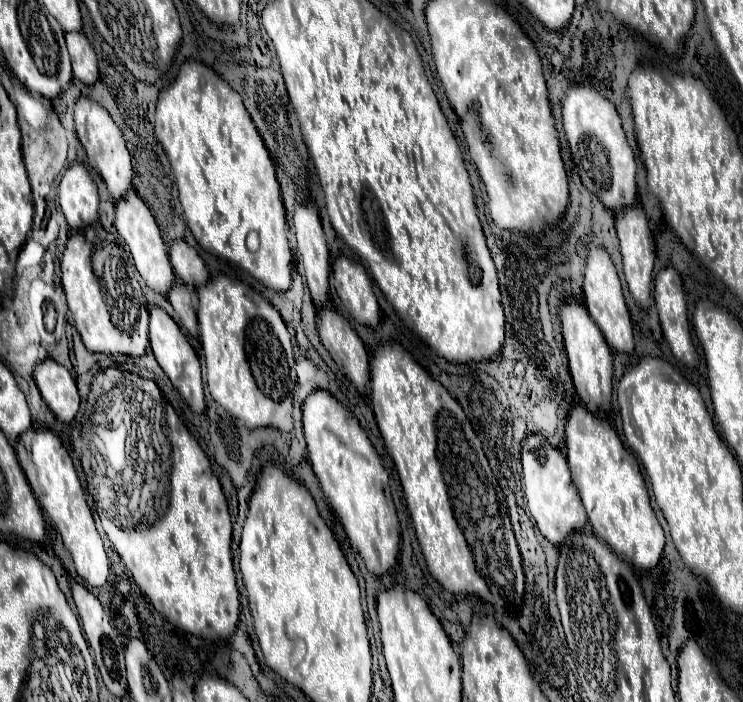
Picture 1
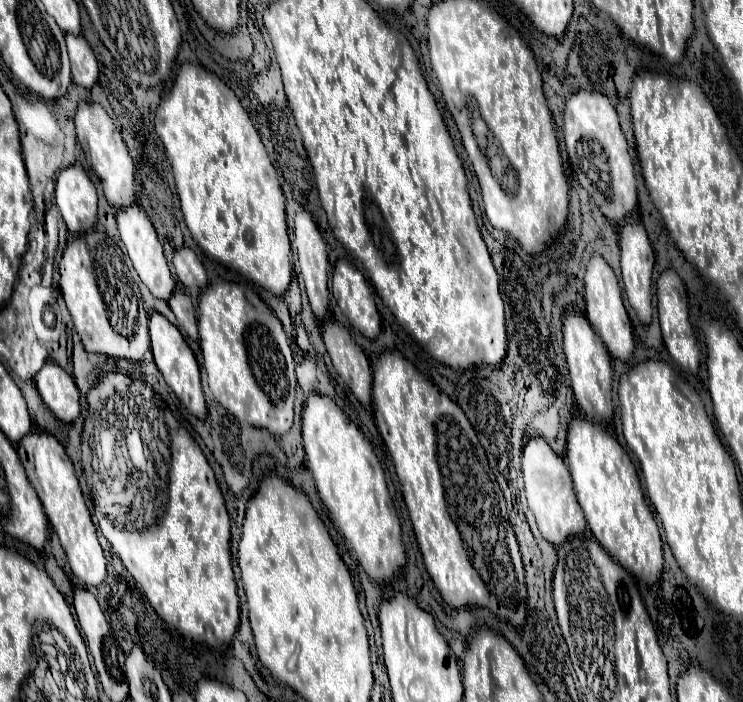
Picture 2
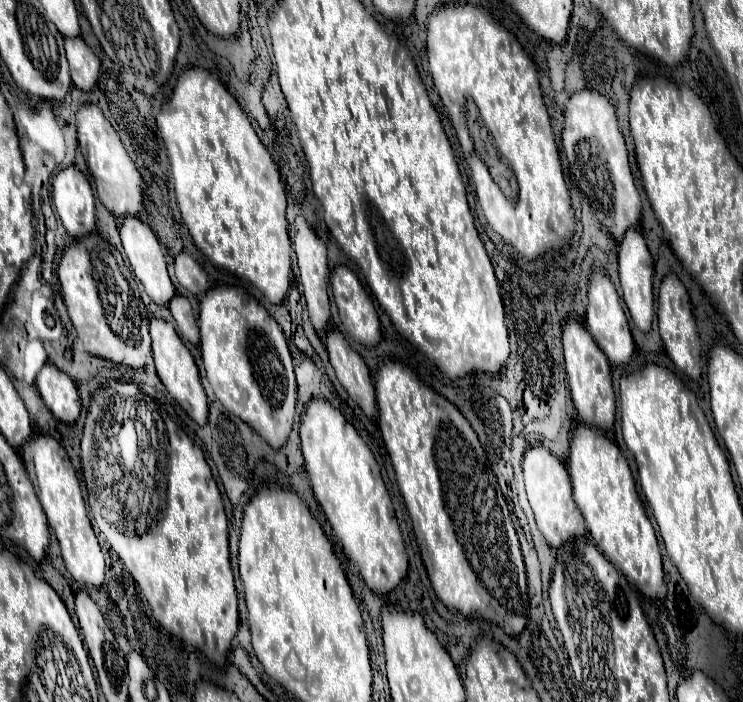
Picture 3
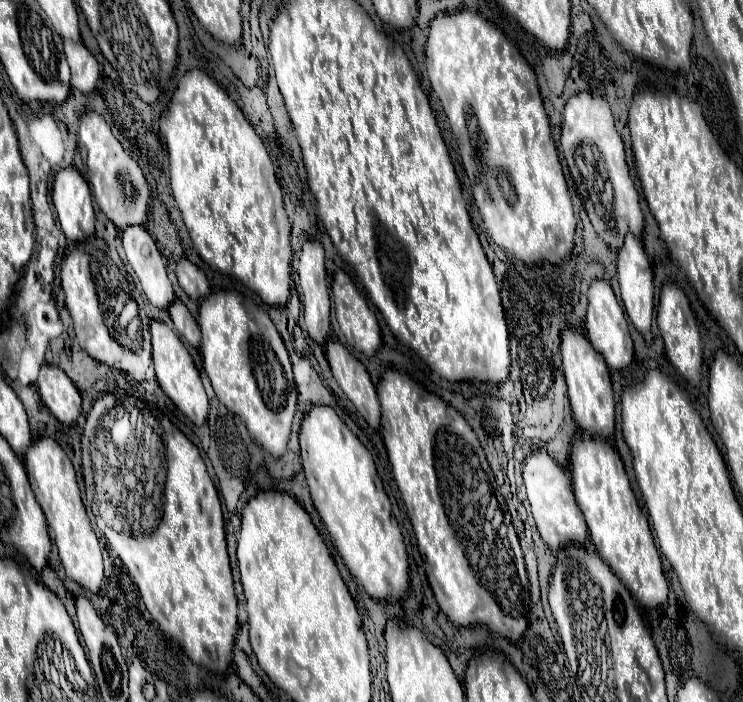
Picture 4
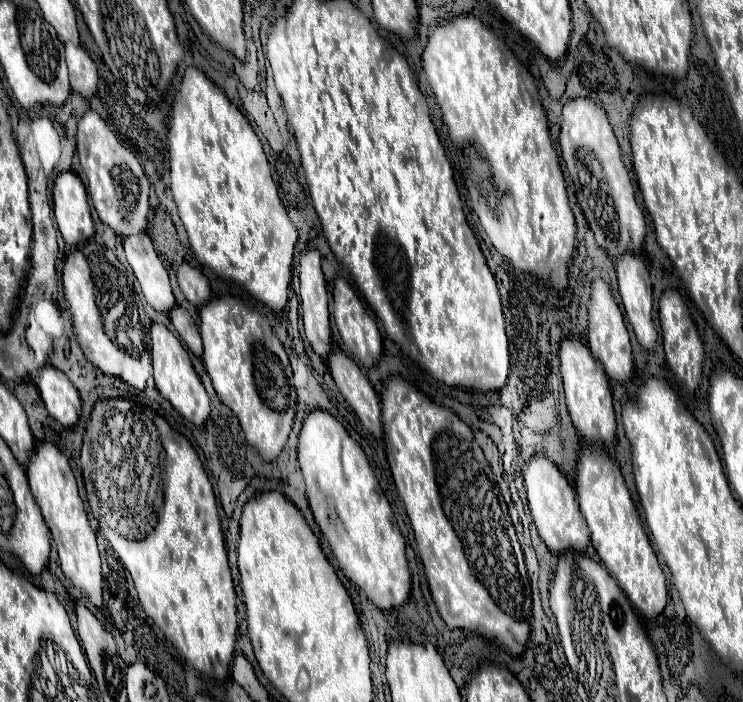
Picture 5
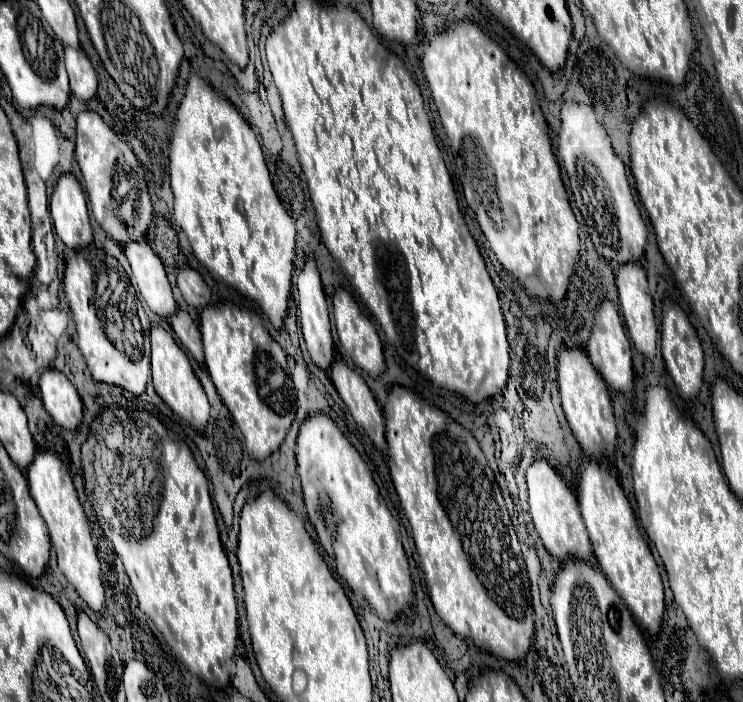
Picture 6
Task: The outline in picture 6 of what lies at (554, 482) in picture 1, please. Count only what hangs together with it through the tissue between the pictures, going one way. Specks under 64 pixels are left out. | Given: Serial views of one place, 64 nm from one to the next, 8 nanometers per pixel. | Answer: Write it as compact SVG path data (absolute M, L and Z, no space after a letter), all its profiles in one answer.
M544 458L536 460L530 464L526 472L526 482L528 482L528 506L530 506L530 516L536 526L536 532L544 544L544 548L558 560L568 560L568 558L578 558L578 560L590 560L592 548L590 548L590 538L586 526L582 524L578 500L574 492L566 486L566 482L554 472L552 466Z

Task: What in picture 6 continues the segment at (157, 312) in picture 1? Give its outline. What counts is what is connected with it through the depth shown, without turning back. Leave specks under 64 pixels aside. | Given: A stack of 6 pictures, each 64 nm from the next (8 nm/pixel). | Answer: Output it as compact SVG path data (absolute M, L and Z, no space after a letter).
M164 328L150 330L150 344L152 344L152 380L154 380L156 394L168 404L168 408L174 414L186 420L194 430L202 432L210 418L210 404L202 390L202 384L194 376L188 356L182 352L182 348L174 342L174 338Z

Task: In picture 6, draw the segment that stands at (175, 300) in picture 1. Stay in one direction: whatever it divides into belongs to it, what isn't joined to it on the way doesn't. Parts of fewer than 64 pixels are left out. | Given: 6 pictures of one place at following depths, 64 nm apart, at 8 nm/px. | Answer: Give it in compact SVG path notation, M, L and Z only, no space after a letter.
M178 310L172 318L170 318L170 326L174 330L174 334L178 336L178 340L182 342L182 346L192 354L192 358L198 362L198 366L204 366L204 352L202 352L202 338L200 338L200 330L194 324L194 320L190 318L188 312Z

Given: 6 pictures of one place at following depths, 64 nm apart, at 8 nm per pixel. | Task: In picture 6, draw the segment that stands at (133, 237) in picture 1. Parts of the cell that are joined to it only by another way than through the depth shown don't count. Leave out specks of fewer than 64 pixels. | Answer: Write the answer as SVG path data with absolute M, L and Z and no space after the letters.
M146 240L128 242L124 248L124 254L132 266L136 286L142 298L146 300L148 308L162 318L170 318L178 306L174 302L172 288L168 284L166 270L160 258L152 252Z

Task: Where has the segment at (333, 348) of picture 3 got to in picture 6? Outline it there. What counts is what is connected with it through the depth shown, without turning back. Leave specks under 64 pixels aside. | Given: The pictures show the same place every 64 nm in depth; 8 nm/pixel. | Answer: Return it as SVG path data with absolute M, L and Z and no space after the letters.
M336 360L330 368L330 380L336 386L340 398L344 400L346 408L350 410L352 418L358 426L366 430L376 450L386 448L384 438L384 416L378 408L370 388L362 380L360 374L356 374L352 368L348 368L342 360Z

